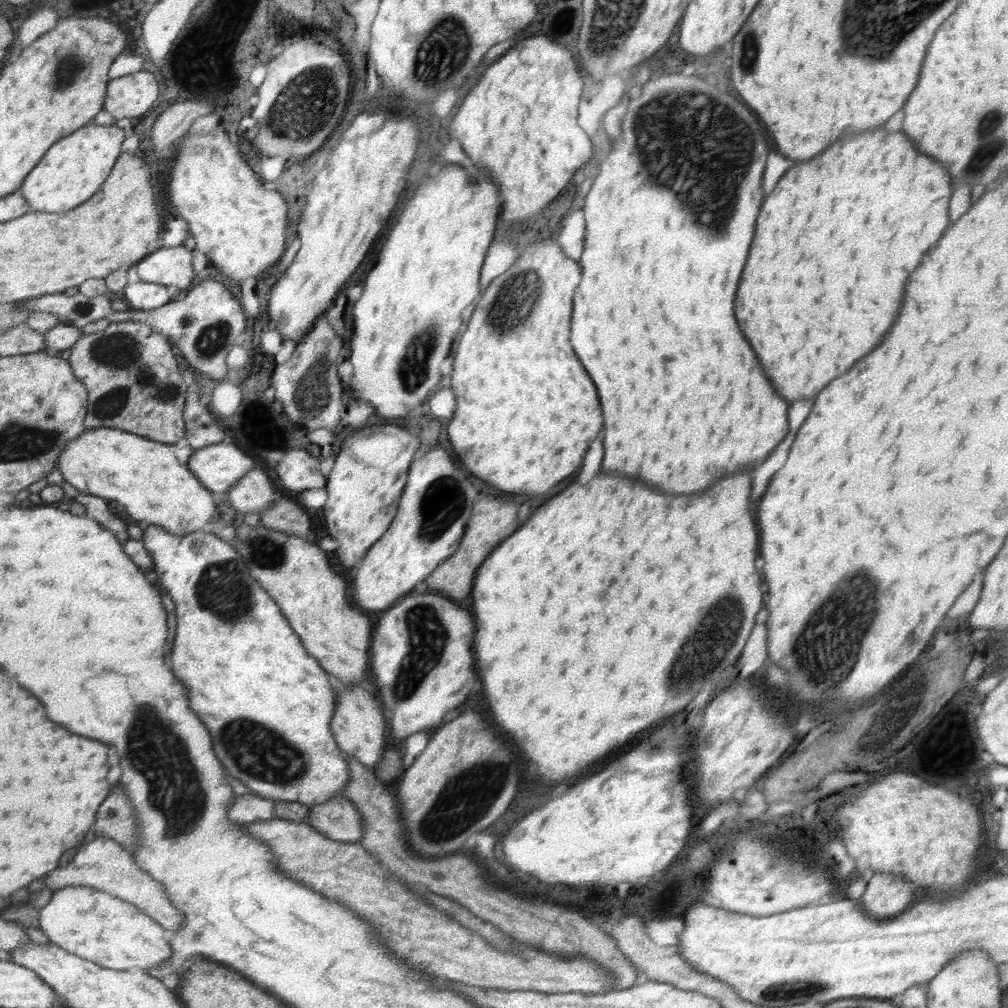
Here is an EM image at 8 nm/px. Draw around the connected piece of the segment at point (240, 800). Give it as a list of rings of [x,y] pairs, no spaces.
[[[252,791],[234,798],[234,804],[228,808],[226,815],[230,820],[241,823],[276,819],[274,801]]]

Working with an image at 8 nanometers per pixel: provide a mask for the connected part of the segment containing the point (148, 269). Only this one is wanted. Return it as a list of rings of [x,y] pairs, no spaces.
[[[184,246],[156,247],[154,254],[137,262],[140,280],[156,282],[177,290],[188,289],[196,276],[192,269],[192,251]]]

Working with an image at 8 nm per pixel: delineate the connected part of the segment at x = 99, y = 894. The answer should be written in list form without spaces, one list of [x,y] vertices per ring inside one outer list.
[[[67,886],[54,891],[52,899],[41,909],[39,927],[42,933],[54,945],[78,955],[79,958],[89,959],[102,967],[111,970],[144,969],[155,971],[172,956],[172,947],[164,939],[165,929],[154,922],[153,918],[143,913],[132,903],[118,899],[104,890],[96,890],[90,886]]]

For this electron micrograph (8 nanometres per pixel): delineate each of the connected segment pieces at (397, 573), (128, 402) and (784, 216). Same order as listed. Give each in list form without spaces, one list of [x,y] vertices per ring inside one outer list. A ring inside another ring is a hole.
[[[436,446],[428,453],[424,453],[418,461],[414,461],[408,470],[406,486],[402,490],[402,496],[394,519],[386,529],[386,532],[374,543],[364,557],[364,562],[358,570],[354,580],[357,608],[362,610],[374,610],[374,612],[386,611],[398,601],[400,596],[408,594],[418,582],[426,580],[426,577],[456,551],[464,536],[465,528],[472,514],[476,502],[476,486],[472,484],[466,470],[456,464],[456,460],[444,450]]]
[[[126,320],[126,322],[111,322],[108,328],[85,335],[68,350],[66,359],[72,367],[72,373],[80,383],[84,383],[88,391],[88,408],[84,420],[87,430],[119,429],[163,444],[183,442],[186,434],[183,413],[188,384],[177,370],[177,356],[172,353],[169,340],[144,322]]]
[[[886,127],[872,129],[868,132],[852,133],[832,146],[828,146],[822,154],[794,164],[776,184],[772,194],[766,196],[762,212],[758,214],[758,224],[756,224],[756,236],[752,240],[750,256],[740,280],[740,288],[736,294],[736,320],[752,344],[758,360],[764,366],[766,376],[778,384],[776,390],[780,396],[784,396],[790,402],[798,401],[800,398],[816,398],[816,394],[834,378],[842,376],[856,360],[866,356],[880,338],[886,334],[886,330],[892,326],[902,292],[904,292],[904,282],[910,272],[920,264],[922,254],[936,244],[936,240],[942,237],[942,233],[949,227],[950,218],[948,208],[952,196],[952,177],[948,169],[934,157],[918,152],[912,139],[904,131],[886,131]]]

